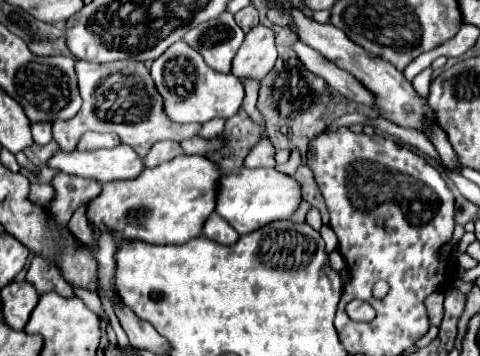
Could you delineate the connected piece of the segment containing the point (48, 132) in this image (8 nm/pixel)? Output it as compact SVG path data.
M32 124L32 138L40 146L48 144L52 140L52 124Z

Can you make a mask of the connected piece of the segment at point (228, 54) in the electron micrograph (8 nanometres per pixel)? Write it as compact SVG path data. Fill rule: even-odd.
M222 12L218 18L188 30L184 40L204 56L210 68L218 72L230 72L232 58L244 40L244 32L230 12Z

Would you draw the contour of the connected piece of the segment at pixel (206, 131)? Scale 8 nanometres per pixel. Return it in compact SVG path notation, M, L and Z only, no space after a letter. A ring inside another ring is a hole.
M214 118L214 120L210 120L210 122L206 122L202 126L202 130L200 130L198 136L202 136L202 138L214 138L214 136L218 136L224 130L224 124L226 124L226 120Z

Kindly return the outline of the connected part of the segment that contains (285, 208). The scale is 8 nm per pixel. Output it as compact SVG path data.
M242 168L238 174L226 174L218 180L216 214L222 216L240 236L250 234L272 220L288 220L300 202L300 184L274 168Z

